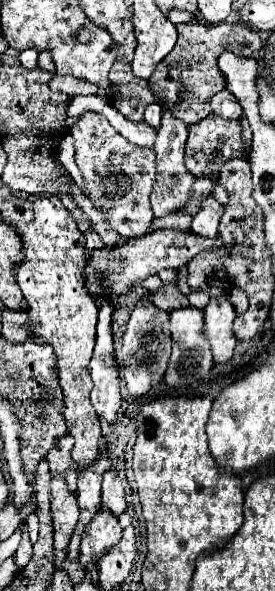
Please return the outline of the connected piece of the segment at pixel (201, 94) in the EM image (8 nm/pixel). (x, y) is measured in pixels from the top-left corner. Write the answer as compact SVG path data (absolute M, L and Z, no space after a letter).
M199 21L181 23L175 25L175 29L179 33L177 43L173 51L157 65L149 83L159 103L165 103L165 107L175 111L175 117L193 125L209 115L211 97L225 89L225 77L217 67L217 59L223 51L227 51L229 45L235 45L235 35L241 33L241 29L231 23L221 23L213 29L207 29Z

